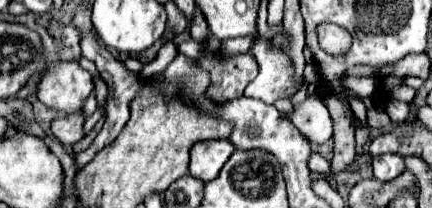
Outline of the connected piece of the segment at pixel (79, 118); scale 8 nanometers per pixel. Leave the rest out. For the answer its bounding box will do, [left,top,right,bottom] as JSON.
[51,113,83,145]

